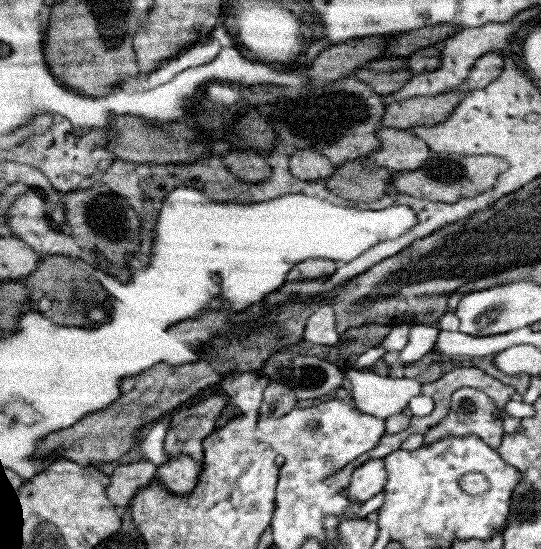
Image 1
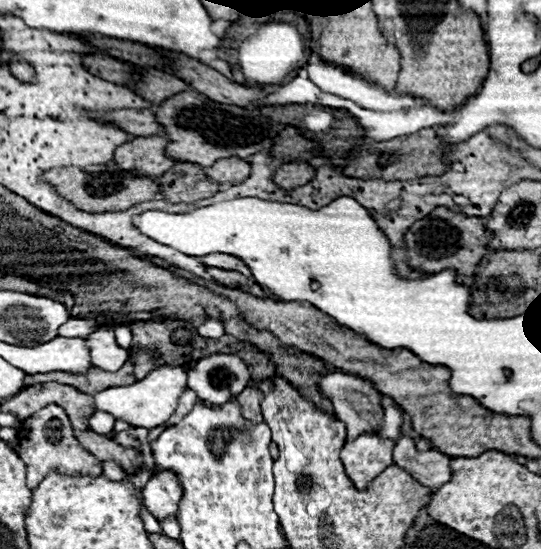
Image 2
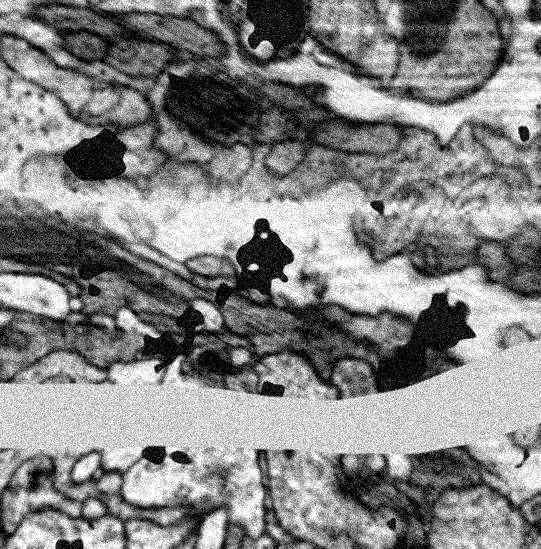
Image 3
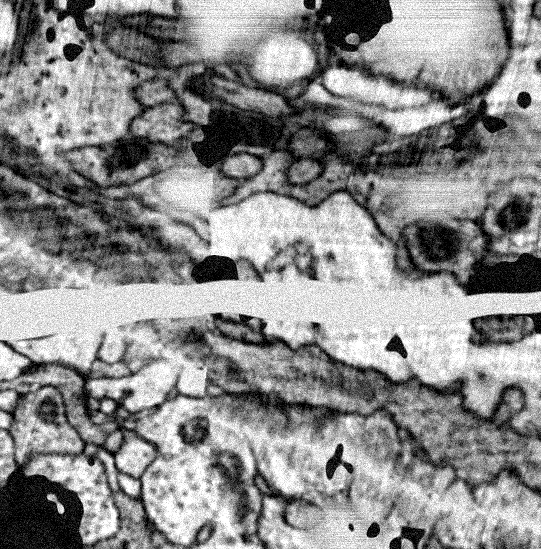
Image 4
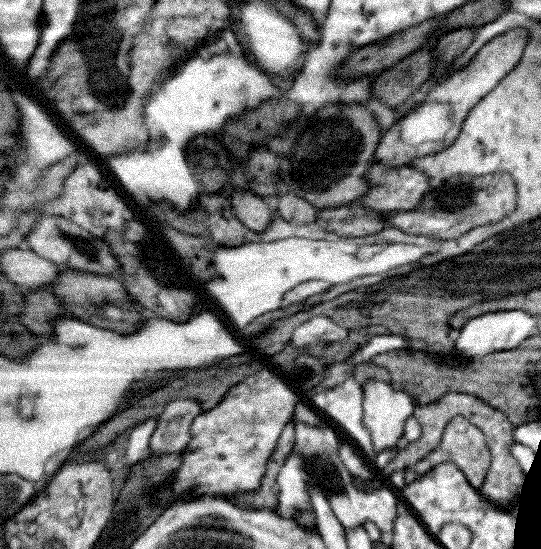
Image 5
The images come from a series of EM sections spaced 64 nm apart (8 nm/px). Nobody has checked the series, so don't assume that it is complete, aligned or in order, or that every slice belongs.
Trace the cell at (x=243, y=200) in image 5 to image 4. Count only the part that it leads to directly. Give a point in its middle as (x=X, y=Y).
(x=301, y=171)

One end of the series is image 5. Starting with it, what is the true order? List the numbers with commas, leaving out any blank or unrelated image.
5, 3, 1, 2, 4

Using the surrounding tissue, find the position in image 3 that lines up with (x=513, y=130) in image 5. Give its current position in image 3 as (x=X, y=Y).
(x=15, y=117)

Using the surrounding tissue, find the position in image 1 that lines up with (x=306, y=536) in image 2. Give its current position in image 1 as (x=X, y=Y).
(x=236, y=547)

